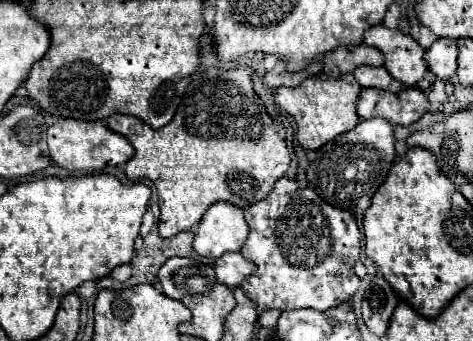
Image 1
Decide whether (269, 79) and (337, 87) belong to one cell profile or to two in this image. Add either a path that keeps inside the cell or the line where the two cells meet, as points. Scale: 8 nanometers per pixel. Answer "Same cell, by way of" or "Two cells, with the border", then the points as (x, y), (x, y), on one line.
Two cells, with the border (276, 89), (281, 87), (297, 89), (304, 80), (323, 73)

